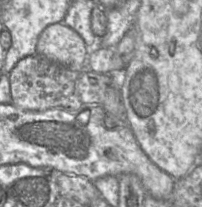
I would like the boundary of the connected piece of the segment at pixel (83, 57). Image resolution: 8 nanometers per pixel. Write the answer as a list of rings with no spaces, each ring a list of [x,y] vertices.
[[[63,22],[47,26],[39,35],[36,54],[71,70],[89,70],[89,50],[82,37]]]

